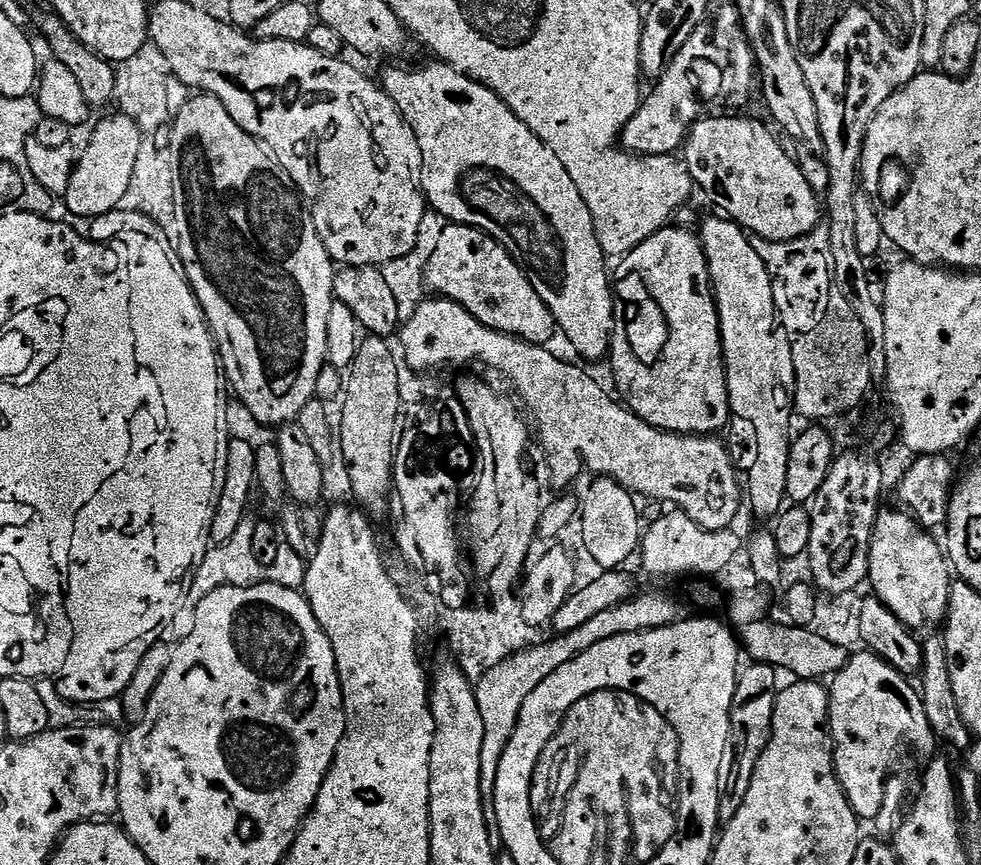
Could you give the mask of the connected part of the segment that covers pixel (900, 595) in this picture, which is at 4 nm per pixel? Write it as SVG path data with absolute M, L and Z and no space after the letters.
M881 511L869 550L869 572L874 596L911 630L945 623L952 601L954 572L945 549L936 545L931 531L907 511Z

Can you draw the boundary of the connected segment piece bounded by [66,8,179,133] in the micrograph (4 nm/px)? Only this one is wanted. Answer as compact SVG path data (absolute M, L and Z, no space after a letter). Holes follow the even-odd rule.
M152 8L145 13L144 39L136 52L126 57L108 56L104 50L96 53L100 62L104 62L112 74L112 88L110 94L102 102L94 102L88 98L86 88L74 68L66 66L66 71L72 79L76 81L76 87L79 88L80 96L84 101L84 124L95 126L97 124L106 124L110 120L128 120L137 131L144 130L169 130L173 131L172 126L176 122L176 116L170 108L170 84L178 80L178 74L175 73L176 65L171 65L167 61L168 53L165 52L163 45L156 40L155 34L156 14ZM170 123L170 126L166 125Z

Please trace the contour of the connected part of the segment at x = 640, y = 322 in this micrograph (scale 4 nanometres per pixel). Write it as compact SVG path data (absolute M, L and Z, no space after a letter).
M665 226L659 232L646 238L634 251L619 261L620 269L614 272L614 300L616 305L616 326L612 329L610 361L612 372L616 375L616 384L620 387L619 395L626 401L632 413L641 416L648 424L664 432L679 432L687 436L706 436L720 434L732 416L732 403L728 397L728 369L724 366L724 343L720 337L720 312L716 309L714 289L708 275L708 259L704 245L695 231L687 232L684 228Z

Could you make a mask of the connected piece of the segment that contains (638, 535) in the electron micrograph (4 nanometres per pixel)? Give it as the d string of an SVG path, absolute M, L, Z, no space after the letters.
M612 477L593 479L582 510L582 542L589 556L605 571L613 571L624 566L624 562L642 544L644 522L640 520L638 506L631 489L625 488Z

